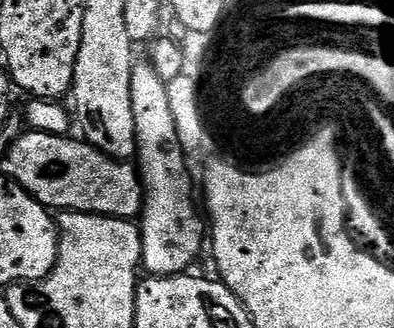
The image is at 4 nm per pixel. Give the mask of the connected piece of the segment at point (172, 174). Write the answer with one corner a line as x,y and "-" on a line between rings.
133,61
130,80
130,104
134,104
134,132
136,133
136,157
140,185
144,187
144,209
138,215
142,236
142,266
149,275
158,278
172,278
175,274
191,271
200,249
206,246
206,230
200,227
196,215
196,202
192,199
192,182
188,179
189,155
179,143
178,131
170,112
168,83
164,82
151,61

